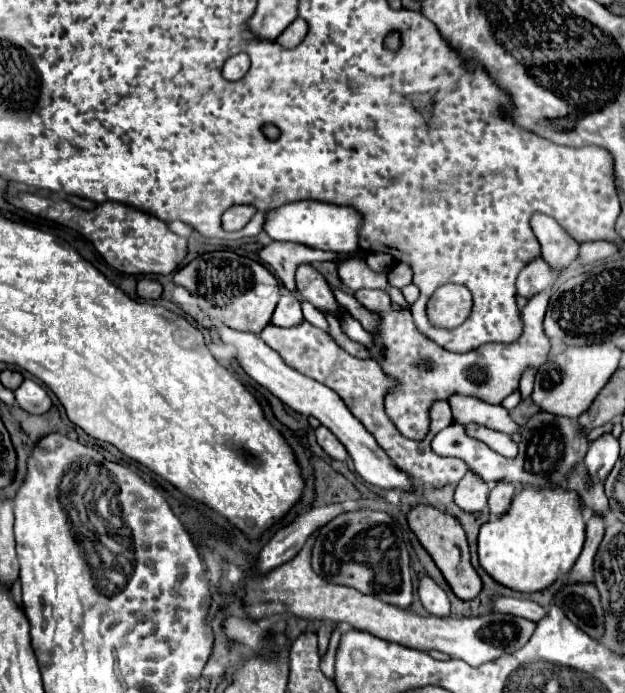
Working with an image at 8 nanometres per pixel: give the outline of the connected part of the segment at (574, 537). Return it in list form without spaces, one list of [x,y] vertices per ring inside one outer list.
[[[523,488],[515,496],[507,514],[481,526],[477,554],[479,554],[481,568],[497,584],[523,594],[531,594],[531,592],[541,592],[549,588],[559,578],[565,578],[567,572],[573,568],[575,560],[579,558],[583,542],[585,542],[585,522],[583,522],[583,514],[579,512],[579,504],[575,504],[573,492],[567,492],[563,488],[555,488],[555,490]]]

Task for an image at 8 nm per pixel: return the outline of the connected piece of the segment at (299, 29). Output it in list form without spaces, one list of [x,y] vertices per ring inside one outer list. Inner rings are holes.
[[[297,18],[277,40],[279,40],[279,44],[283,44],[283,46],[297,46],[303,38],[305,38],[305,34],[307,34],[307,22],[303,20],[303,18]]]

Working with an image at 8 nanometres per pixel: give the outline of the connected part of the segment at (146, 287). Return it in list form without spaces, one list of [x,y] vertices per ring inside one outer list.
[[[143,278],[137,282],[137,296],[143,300],[157,300],[161,296],[161,292],[163,292],[163,288],[157,280]]]

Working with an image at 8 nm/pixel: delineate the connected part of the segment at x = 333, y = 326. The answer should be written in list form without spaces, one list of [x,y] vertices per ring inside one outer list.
[[[326,312],[325,317],[330,327],[329,334],[338,346],[343,348],[349,354],[361,359],[371,358],[368,350],[364,346],[351,340],[342,332],[338,319],[333,314],[331,314],[331,312]]]

